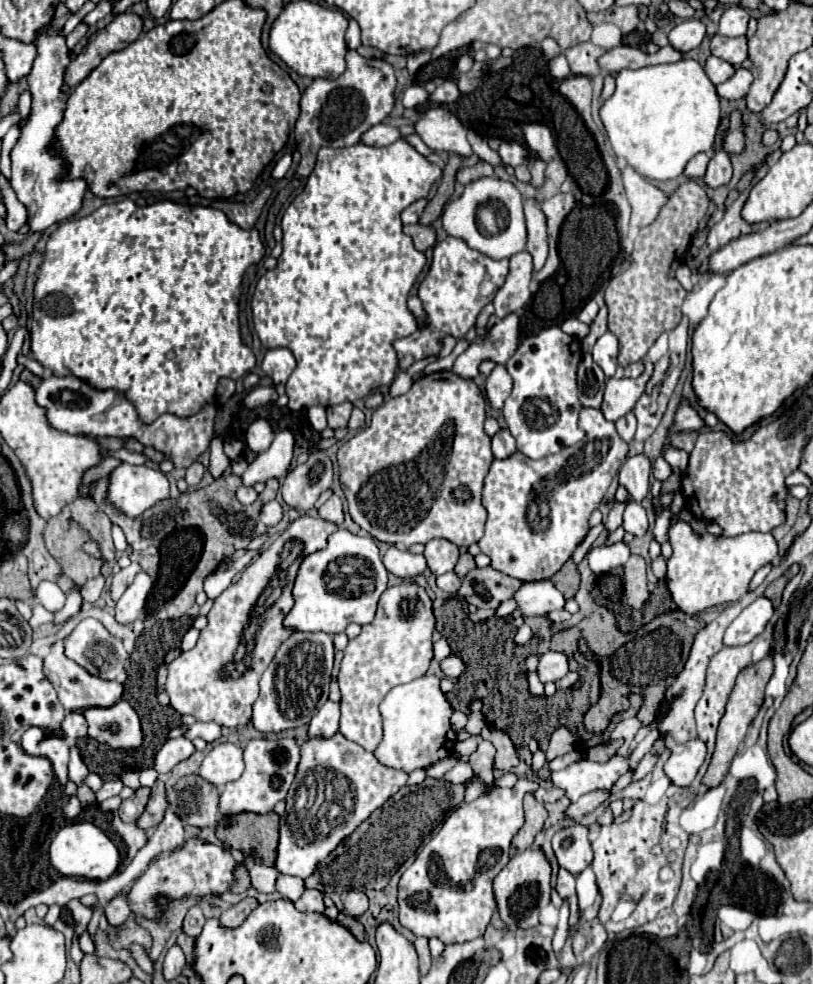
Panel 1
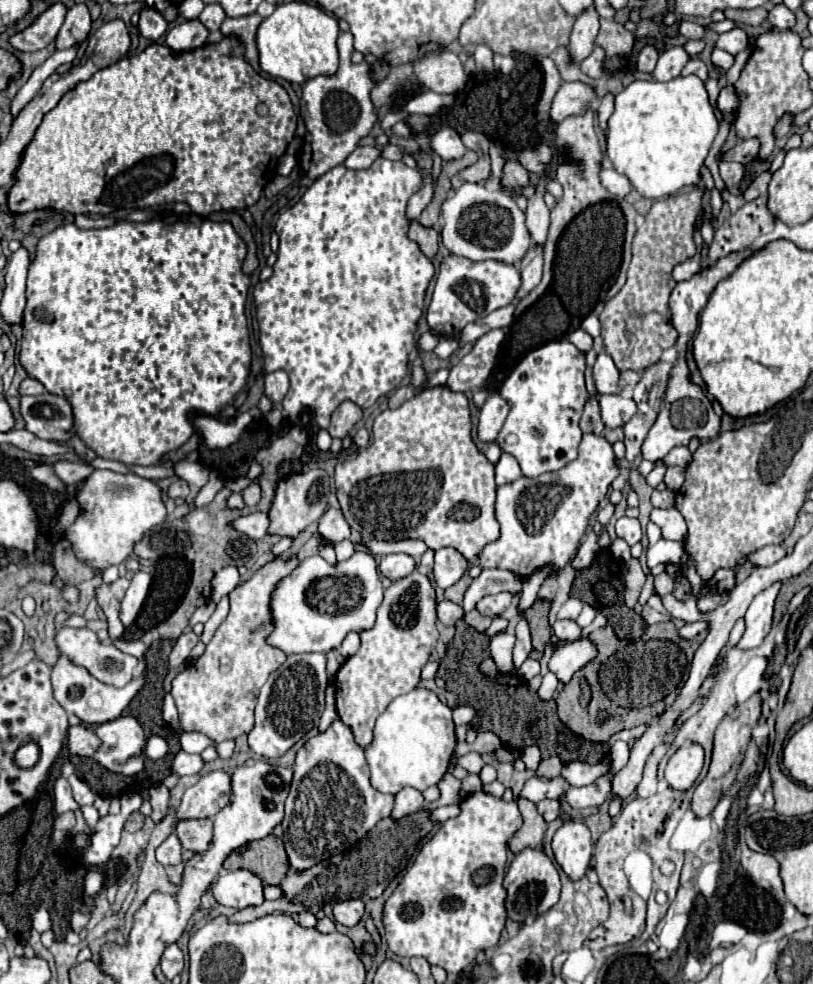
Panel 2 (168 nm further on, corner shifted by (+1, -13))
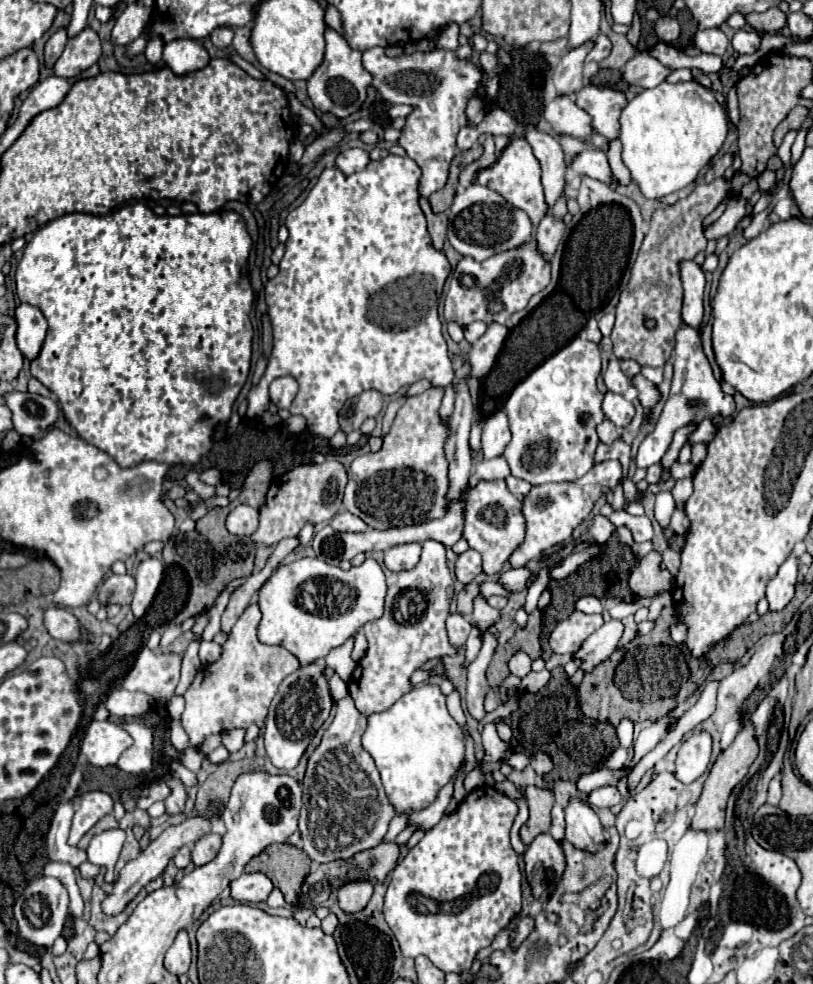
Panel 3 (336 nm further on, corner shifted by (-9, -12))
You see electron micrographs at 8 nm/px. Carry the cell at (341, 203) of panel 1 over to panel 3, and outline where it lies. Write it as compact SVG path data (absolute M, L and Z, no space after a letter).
M398 155L370 161L366 169L352 175L344 175L336 167L324 169L304 203L288 213L290 237L280 261L280 273L266 283L274 345L262 379L248 393L246 417L262 417L270 403L270 383L281 373L292 375L300 385L292 415L302 415L310 433L326 439L340 429L338 411L342 405L366 389L394 395L420 379L428 379L432 387L452 383L452 361L438 319L438 299L450 275L450 263L444 251L432 247L426 217L418 205L418 179L420 167Z

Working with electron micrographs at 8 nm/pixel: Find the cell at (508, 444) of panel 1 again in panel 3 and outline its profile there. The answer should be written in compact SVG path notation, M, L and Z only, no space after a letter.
M512 475L506 479L506 485L508 485L510 493L516 495L518 499L524 499L524 497L530 493L530 487L532 487L530 483L524 483L522 479L516 479L516 477L512 477Z

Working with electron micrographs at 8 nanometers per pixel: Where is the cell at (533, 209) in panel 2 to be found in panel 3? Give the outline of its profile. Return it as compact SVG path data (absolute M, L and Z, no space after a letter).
M526 125L522 129L522 137L530 143L536 159L542 165L542 185L548 207L556 203L556 199L564 193L564 171L566 171L566 159L564 151L560 147L560 141L544 131L538 131L532 125Z

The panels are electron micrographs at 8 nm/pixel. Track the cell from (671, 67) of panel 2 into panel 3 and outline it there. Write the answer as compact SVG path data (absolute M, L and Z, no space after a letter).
M636 53L622 69L622 81L628 85L636 85L642 89L650 89L660 85L666 75L670 73L668 67L664 67L660 61L650 57L650 53Z

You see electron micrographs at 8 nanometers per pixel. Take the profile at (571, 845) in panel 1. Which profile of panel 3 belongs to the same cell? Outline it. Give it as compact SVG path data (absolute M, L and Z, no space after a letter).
M570 797L566 807L566 841L574 847L596 851L604 841L604 827L594 809L580 797Z

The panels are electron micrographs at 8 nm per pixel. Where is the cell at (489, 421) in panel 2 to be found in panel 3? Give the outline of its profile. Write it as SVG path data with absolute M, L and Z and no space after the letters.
M498 411L496 415L488 417L484 421L484 431L482 431L482 457L484 459L494 459L504 455L504 449L510 441L510 427L508 427L508 417L504 411Z

